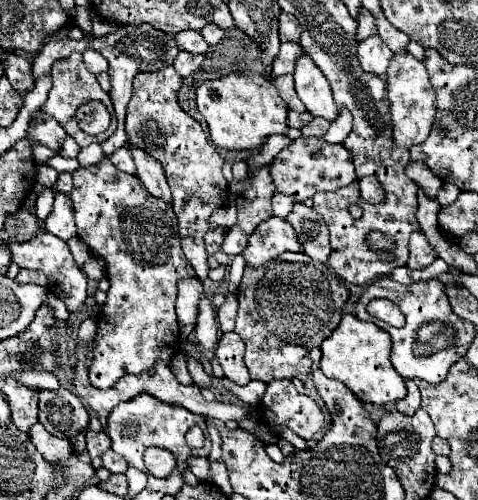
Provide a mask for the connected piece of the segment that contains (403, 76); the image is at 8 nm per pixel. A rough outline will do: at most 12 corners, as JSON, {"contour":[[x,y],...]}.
{"contour":[[395,54],[387,70],[393,140],[411,148],[435,120],[427,68]]}

